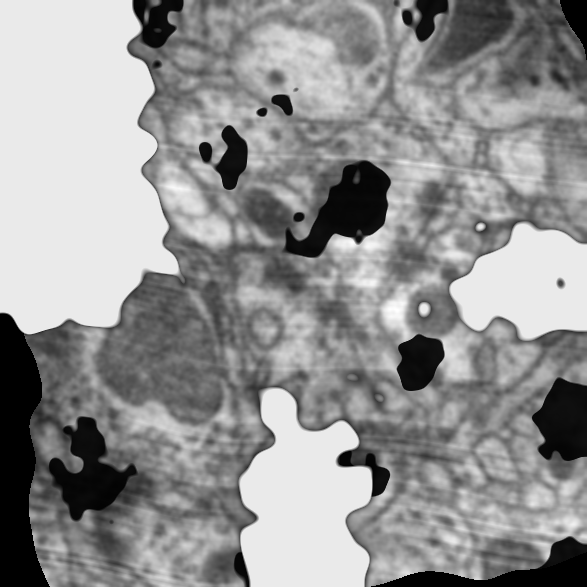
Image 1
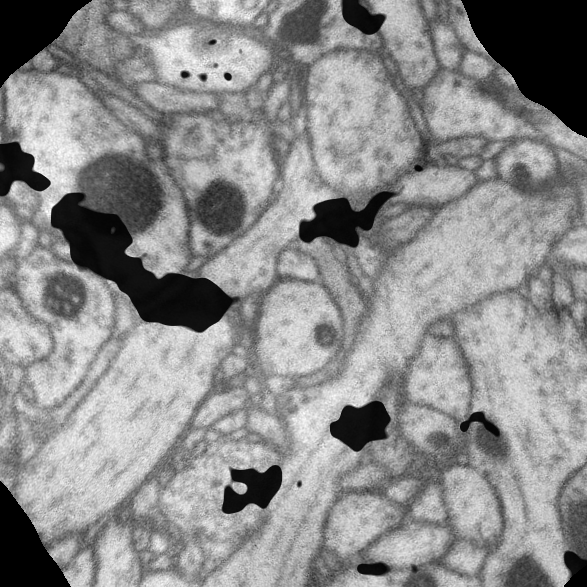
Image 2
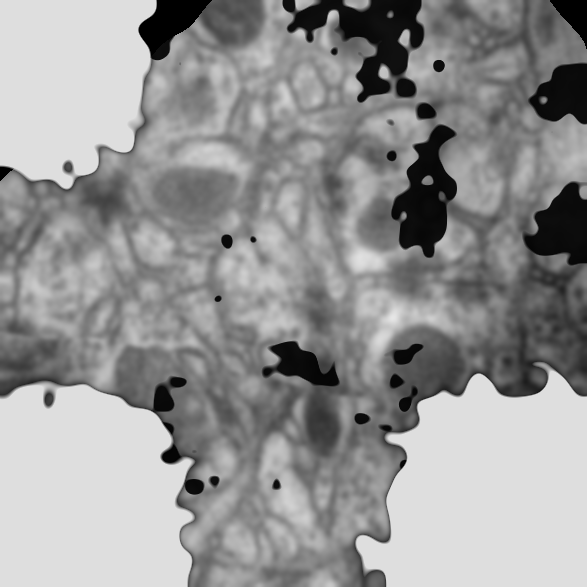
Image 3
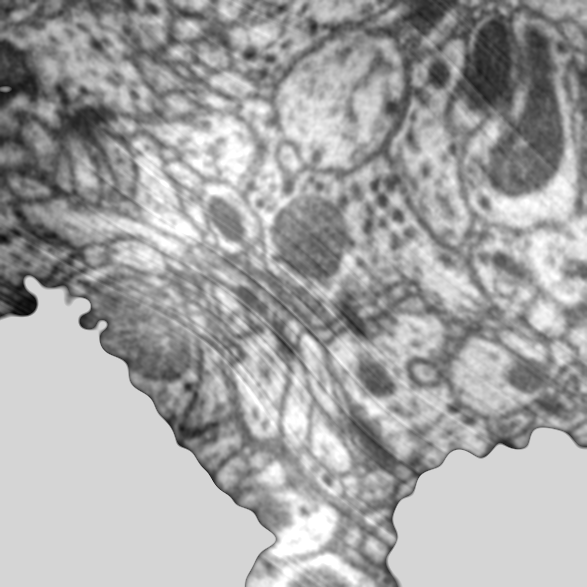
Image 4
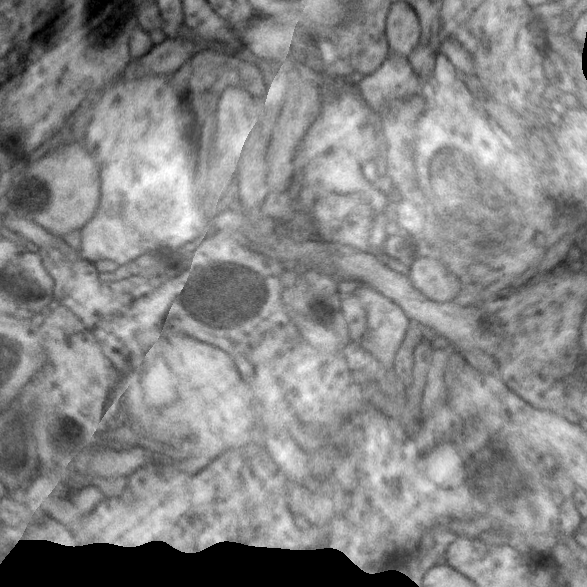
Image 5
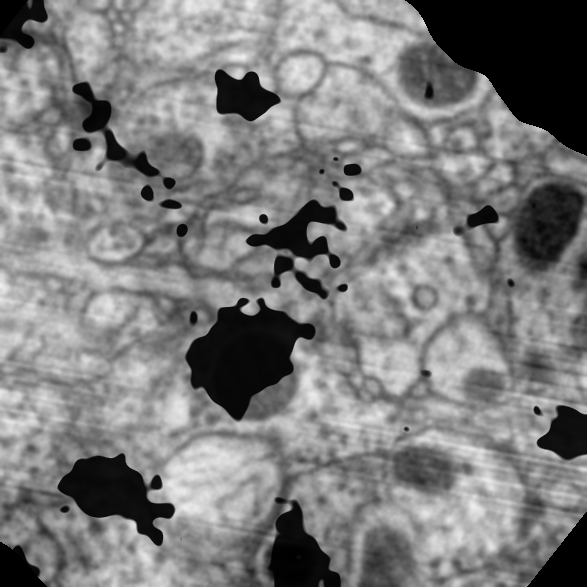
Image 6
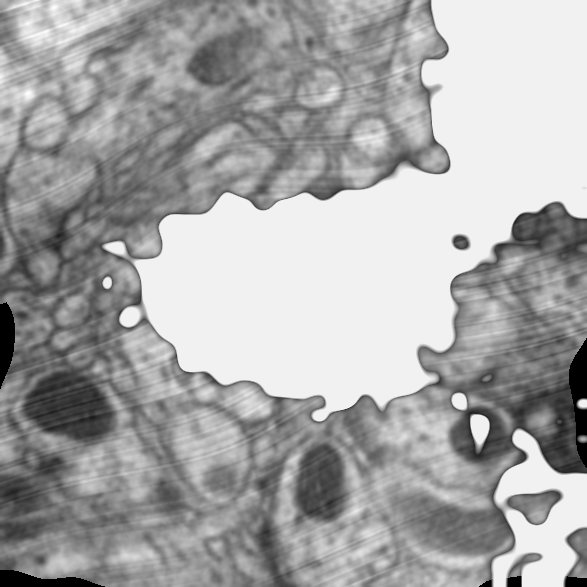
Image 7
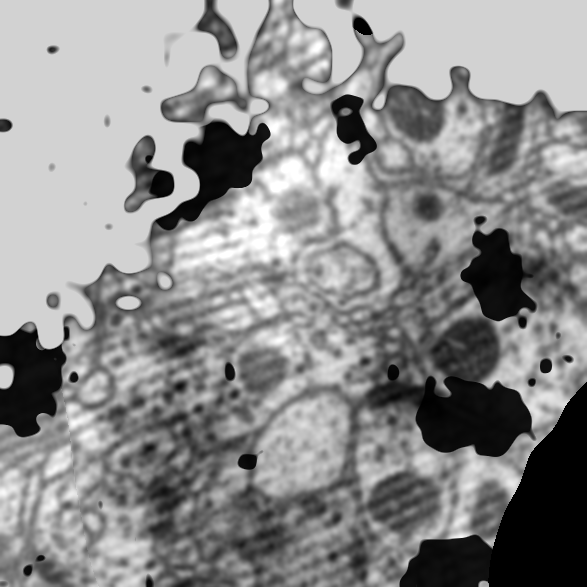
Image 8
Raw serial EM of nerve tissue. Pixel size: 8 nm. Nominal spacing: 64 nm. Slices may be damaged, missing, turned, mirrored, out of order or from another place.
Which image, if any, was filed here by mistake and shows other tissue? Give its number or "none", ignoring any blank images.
2

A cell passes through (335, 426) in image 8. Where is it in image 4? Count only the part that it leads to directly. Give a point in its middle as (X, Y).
(348, 98)

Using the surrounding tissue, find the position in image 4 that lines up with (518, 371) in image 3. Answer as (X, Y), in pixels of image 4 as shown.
(381, 167)

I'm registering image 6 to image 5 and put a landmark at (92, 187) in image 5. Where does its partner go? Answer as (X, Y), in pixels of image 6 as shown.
(443, 339)

